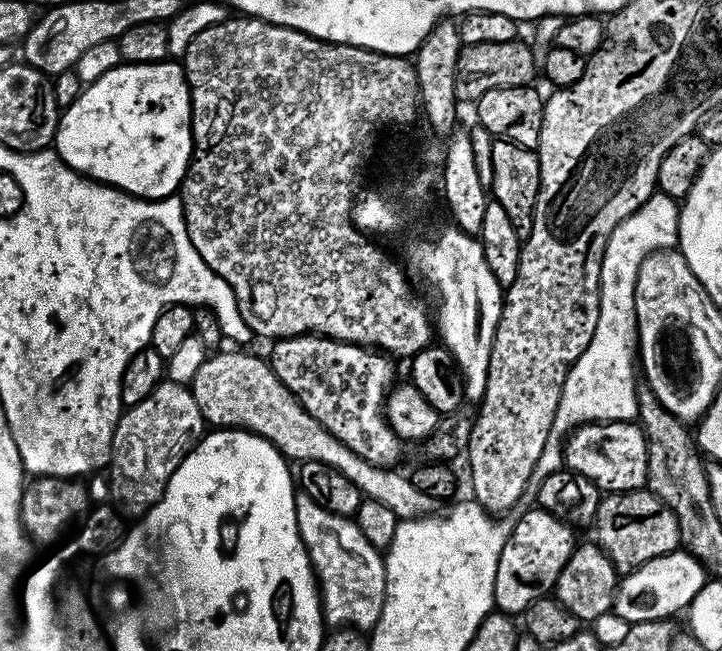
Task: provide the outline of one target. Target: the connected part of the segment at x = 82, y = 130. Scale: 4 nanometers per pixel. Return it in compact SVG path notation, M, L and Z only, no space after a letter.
M165 58L158 64L121 62L114 70L106 70L106 74L102 74L102 78L98 78L98 82L87 85L77 99L59 113L54 137L54 151L73 172L85 178L91 178L101 185L111 186L129 197L145 200L164 200L167 196L173 195L179 189L180 183L184 180L184 175L188 173L188 166L194 159L192 150L192 94L183 67L177 61L175 64L172 58Z

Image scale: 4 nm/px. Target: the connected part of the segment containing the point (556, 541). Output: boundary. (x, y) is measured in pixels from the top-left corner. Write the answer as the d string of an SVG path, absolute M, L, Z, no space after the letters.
M532 506L520 521L512 524L512 535L504 545L500 563L506 572L520 580L526 579L529 572L532 575L532 584L538 591L551 593L555 589L558 574L562 574L573 548L578 543L577 537L572 537L571 530L573 531L559 515L539 506Z

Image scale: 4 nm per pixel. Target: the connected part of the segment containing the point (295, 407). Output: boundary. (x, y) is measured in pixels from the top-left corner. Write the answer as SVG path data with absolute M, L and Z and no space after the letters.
M220 352L217 356L209 355L201 364L201 368L190 383L194 402L198 402L198 410L204 416L209 425L220 430L247 430L261 436L273 444L281 456L289 461L309 460L312 464L325 464L336 472L345 476L351 487L359 490L367 499L377 500L382 506L389 508L395 514L397 521L419 520L422 516L435 513L438 508L437 500L423 487L411 484L404 476L399 476L396 470L377 468L363 460L356 452L352 451L344 441L333 436L331 432L319 424L314 417L305 410L304 405L296 399L296 396L274 374L271 363L267 359L259 360L248 352Z

